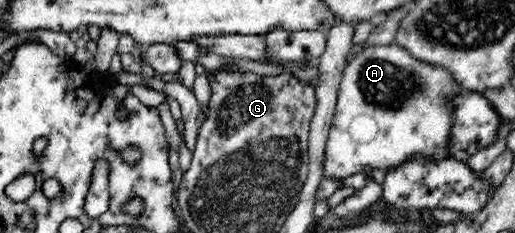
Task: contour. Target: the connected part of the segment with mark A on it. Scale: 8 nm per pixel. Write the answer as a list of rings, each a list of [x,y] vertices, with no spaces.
[[[395,42],[388,46],[366,47],[343,70],[336,112],[325,145],[322,164],[325,178],[341,181],[374,168],[389,172],[390,168],[416,154],[423,154],[429,159],[449,157],[448,140],[453,122],[451,100],[461,91],[463,87],[459,87],[445,69],[417,61]]]

